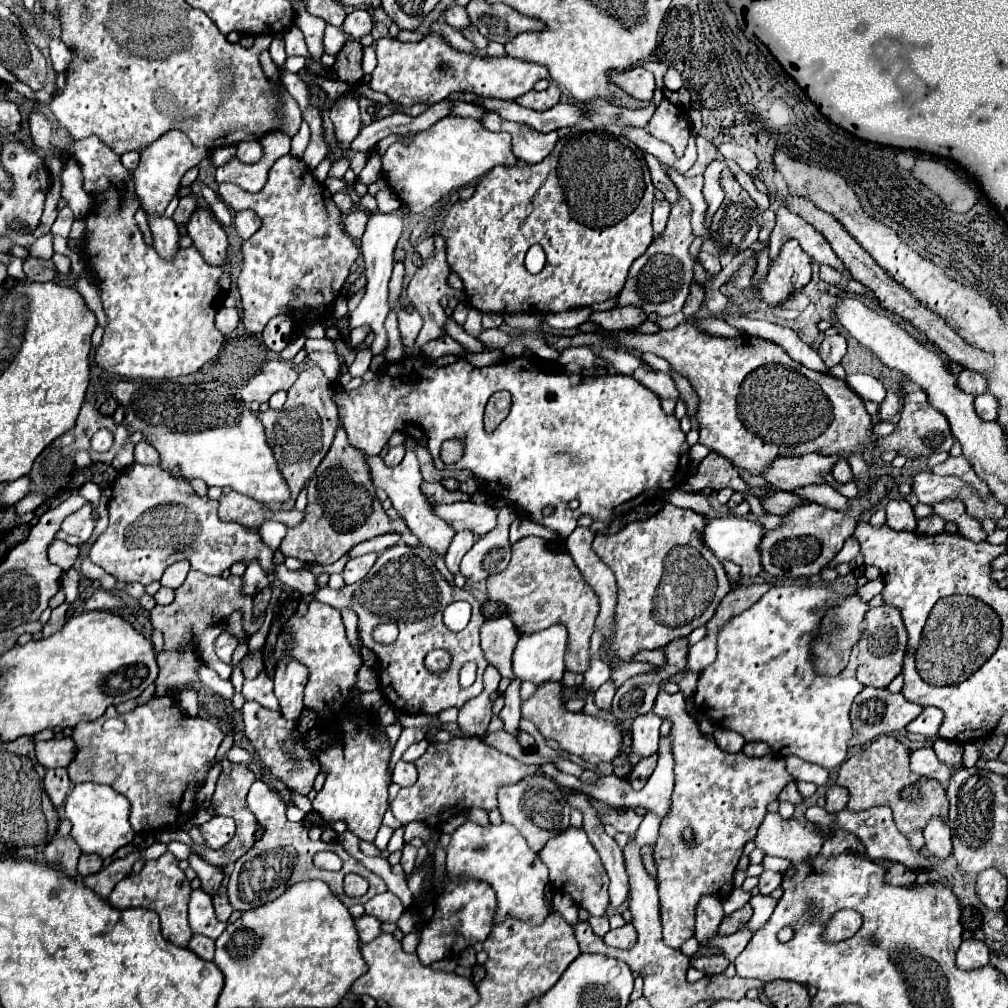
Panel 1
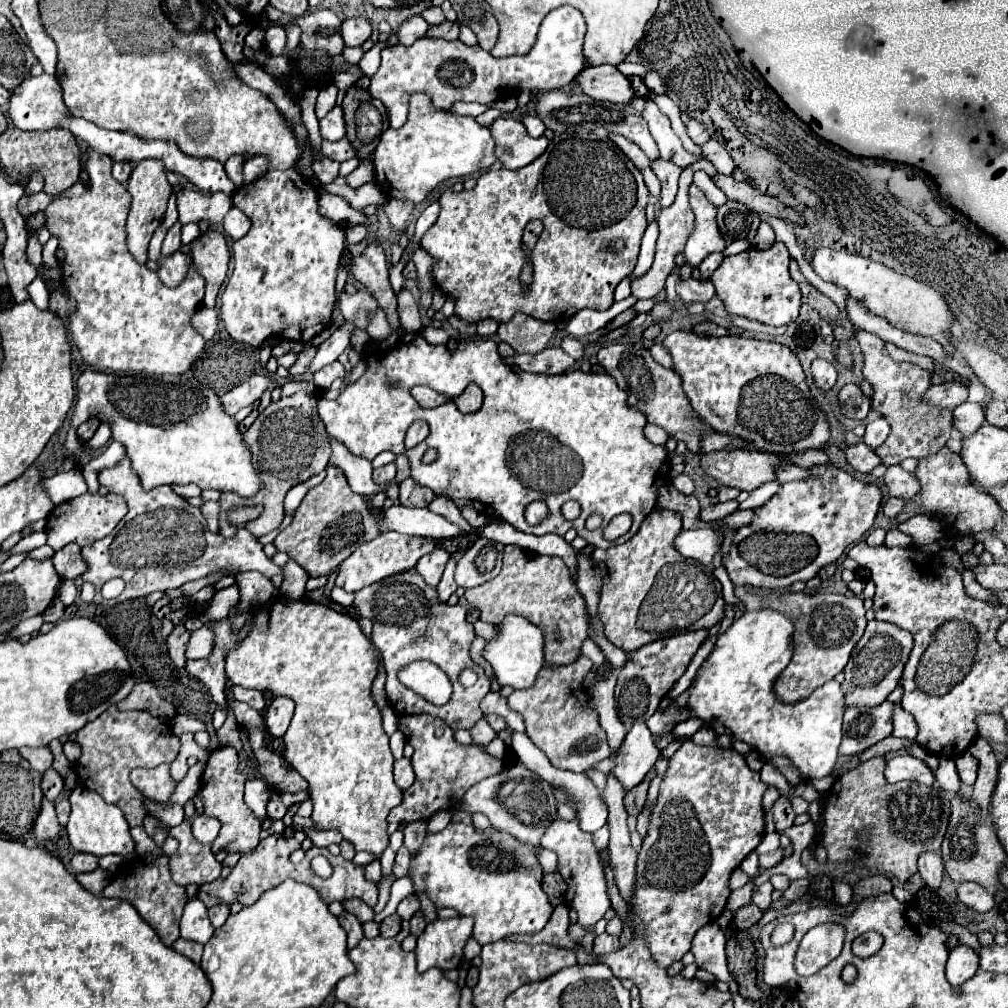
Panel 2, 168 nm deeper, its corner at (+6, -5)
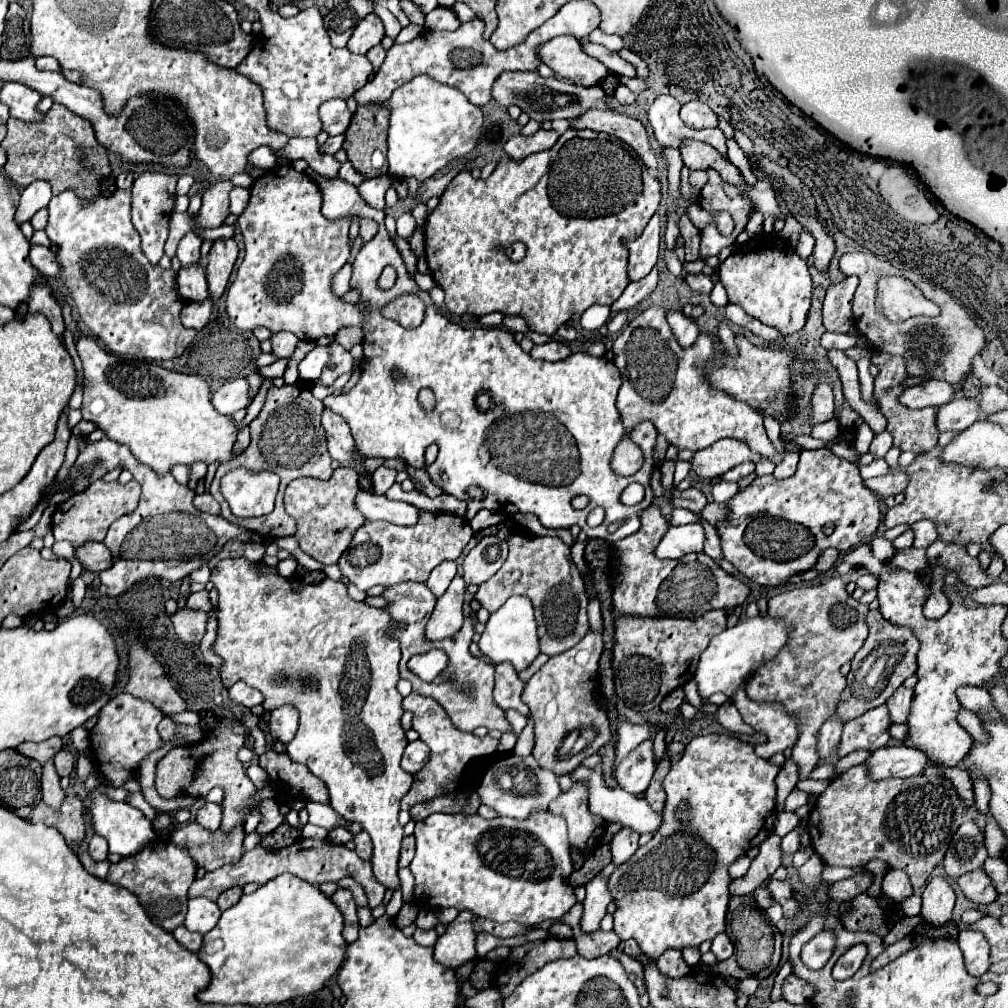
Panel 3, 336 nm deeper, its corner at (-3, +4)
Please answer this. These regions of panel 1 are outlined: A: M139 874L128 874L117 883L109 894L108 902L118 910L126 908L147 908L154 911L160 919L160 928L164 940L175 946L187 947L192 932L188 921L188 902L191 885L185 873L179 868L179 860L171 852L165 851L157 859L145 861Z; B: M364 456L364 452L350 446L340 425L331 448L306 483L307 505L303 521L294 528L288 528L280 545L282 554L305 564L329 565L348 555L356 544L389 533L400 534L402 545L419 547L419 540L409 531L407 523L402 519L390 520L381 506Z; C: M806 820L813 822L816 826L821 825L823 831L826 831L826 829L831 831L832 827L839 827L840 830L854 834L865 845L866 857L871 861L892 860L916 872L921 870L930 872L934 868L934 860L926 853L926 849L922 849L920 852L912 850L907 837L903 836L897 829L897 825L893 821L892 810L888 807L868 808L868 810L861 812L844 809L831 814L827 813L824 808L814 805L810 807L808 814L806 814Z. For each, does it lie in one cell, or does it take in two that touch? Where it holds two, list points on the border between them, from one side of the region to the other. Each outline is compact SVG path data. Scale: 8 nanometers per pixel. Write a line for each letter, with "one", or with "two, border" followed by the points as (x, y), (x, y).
A: one
B: one
C: one

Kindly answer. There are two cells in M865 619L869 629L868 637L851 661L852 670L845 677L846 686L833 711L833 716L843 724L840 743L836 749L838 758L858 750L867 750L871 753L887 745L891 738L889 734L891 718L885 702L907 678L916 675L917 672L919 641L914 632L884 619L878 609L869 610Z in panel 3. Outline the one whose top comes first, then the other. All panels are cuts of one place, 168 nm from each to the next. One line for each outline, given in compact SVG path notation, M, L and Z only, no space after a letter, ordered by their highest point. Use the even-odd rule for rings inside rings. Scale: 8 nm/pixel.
M878 609L869 610L865 619L869 629L868 637L851 661L852 670L845 677L846 686L833 711L833 716L843 725L872 708L885 705L894 691L917 672L919 641L914 632L905 626L897 626L884 619Z
M885 705L872 708L855 720L849 720L843 725L840 743L836 749L838 758L858 750L871 753L886 746L891 738L889 724L891 718Z

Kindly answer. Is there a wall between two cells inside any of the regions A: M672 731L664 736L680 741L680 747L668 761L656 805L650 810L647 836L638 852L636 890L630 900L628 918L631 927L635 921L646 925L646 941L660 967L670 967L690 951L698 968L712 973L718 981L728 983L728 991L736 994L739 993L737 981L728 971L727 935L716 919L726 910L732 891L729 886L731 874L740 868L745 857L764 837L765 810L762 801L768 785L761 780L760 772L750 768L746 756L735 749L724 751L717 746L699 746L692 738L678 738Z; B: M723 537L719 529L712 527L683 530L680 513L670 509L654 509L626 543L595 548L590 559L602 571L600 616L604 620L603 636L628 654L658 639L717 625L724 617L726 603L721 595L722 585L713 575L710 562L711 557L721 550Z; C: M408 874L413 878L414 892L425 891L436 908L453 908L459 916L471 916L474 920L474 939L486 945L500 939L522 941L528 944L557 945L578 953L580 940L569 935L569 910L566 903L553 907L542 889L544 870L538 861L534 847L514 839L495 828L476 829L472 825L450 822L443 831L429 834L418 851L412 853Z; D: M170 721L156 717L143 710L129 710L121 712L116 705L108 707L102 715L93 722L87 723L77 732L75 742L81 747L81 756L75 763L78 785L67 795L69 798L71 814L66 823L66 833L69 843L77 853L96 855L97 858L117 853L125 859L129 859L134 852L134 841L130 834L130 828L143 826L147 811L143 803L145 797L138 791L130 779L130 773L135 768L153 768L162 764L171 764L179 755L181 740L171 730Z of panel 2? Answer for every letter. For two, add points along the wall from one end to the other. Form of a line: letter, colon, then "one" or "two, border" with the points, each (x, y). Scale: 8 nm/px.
A: two, border (715, 921), (707, 922), (694, 933), (690, 950)
B: two, border (682, 529), (675, 538), (674, 546), (686, 557), (696, 559), (709, 566)
C: two, border (554, 908), (548, 920), (537, 932), (533, 934), (515, 934), (507, 937)
D: two, border (79, 784), (98, 792), (107, 803), (115, 804), (130, 827)

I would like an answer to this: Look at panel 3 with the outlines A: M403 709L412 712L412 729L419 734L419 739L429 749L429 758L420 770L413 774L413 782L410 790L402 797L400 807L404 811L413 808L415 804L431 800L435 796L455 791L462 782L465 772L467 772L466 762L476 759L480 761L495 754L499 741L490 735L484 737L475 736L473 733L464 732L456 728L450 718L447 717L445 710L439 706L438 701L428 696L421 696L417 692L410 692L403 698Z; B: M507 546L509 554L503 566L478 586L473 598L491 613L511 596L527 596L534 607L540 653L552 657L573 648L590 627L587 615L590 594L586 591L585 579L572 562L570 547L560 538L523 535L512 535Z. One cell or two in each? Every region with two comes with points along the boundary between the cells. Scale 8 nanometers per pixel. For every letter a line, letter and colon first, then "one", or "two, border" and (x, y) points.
A: one
B: one

